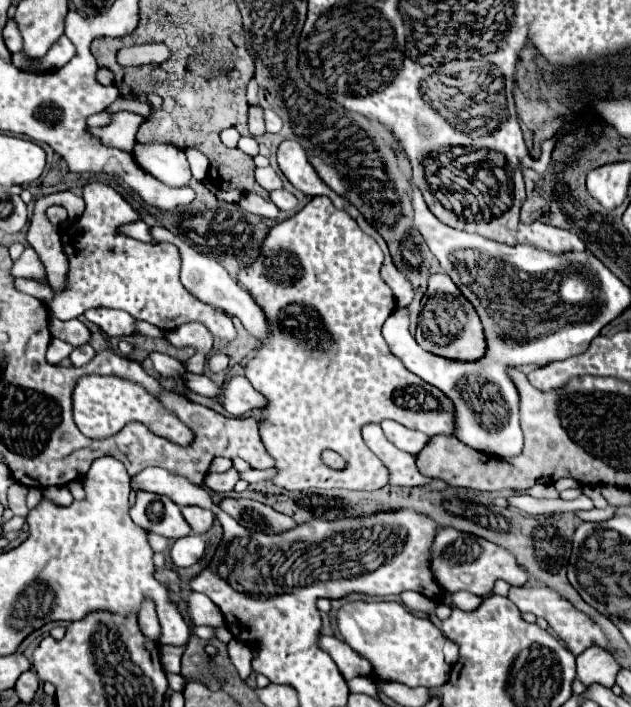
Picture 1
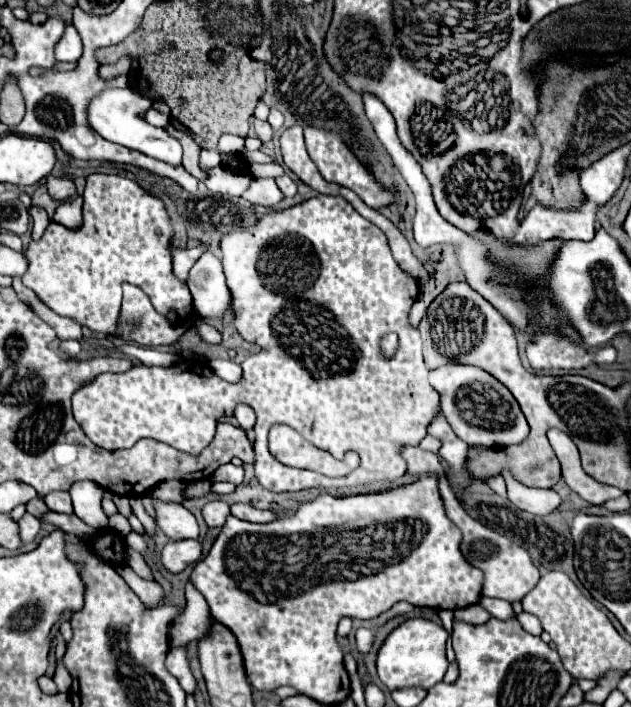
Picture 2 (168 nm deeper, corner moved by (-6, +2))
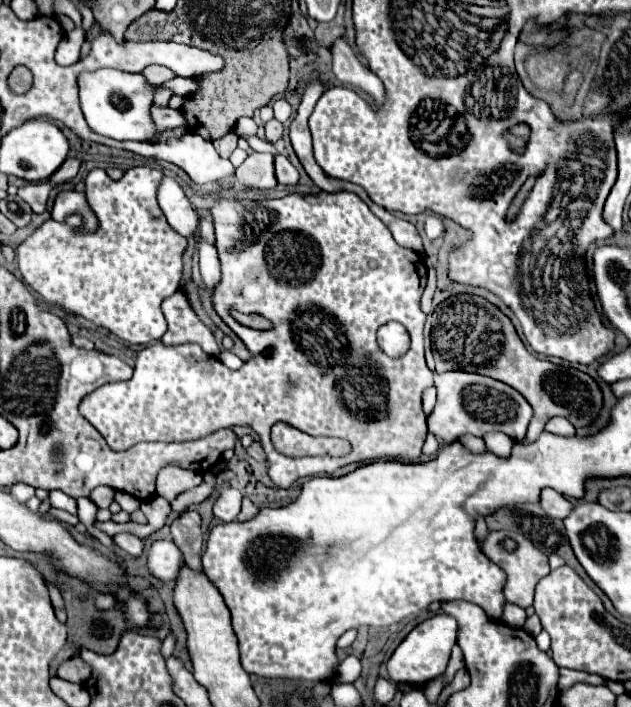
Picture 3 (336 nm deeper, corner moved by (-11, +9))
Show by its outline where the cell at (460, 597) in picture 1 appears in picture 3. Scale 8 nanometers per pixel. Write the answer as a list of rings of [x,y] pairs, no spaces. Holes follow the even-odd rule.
[[[504,603],[504,609],[502,609],[502,621],[510,627],[516,627],[520,629],[526,621],[526,613],[522,607],[514,605],[514,603]]]

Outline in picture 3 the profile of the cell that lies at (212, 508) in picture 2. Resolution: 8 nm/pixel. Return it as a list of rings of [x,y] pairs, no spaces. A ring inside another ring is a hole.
[[[224,489],[220,493],[220,497],[214,503],[214,515],[222,521],[234,521],[236,515],[240,513],[240,501],[242,501],[242,493],[236,489]]]

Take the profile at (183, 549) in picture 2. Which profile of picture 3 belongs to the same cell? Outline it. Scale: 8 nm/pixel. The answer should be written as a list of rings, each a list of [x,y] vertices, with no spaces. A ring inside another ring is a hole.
[[[154,541],[148,553],[150,573],[162,581],[172,581],[178,577],[180,567],[184,565],[184,555],[180,547],[172,541]]]

